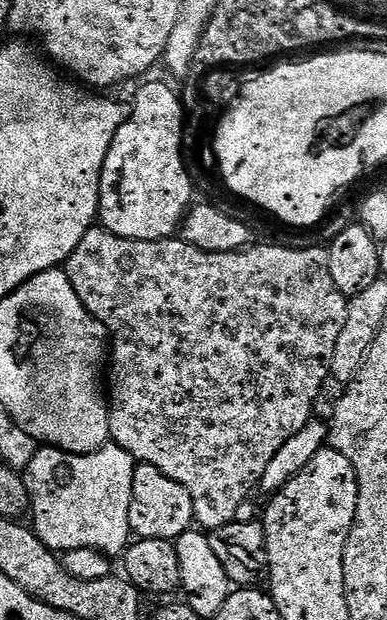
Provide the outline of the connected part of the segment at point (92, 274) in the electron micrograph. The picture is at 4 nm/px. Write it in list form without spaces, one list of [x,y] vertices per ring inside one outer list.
[[[94,225],[85,234],[83,241],[79,241],[75,253],[71,253],[71,257],[63,265],[63,270],[67,273],[71,285],[75,285],[75,293],[79,293],[79,301],[83,301],[86,309],[109,330],[111,340],[111,366],[107,371],[109,438],[118,447],[127,449],[127,453],[131,453],[131,457],[137,463],[155,465],[155,469],[159,469],[159,473],[171,477],[171,481],[179,481],[179,485],[183,485],[183,489],[187,489],[187,493],[191,493],[191,505],[193,506],[193,518],[196,526],[204,529],[206,532],[211,532],[223,525],[234,522],[239,505],[248,502],[251,497],[249,494],[252,491],[256,492],[258,490],[263,472],[267,469],[267,464],[275,461],[275,453],[279,453],[279,449],[283,449],[283,445],[287,445],[287,441],[291,441],[291,437],[295,437],[295,433],[299,433],[299,429],[306,427],[309,420],[314,418],[313,406],[315,405],[315,397],[318,396],[320,385],[322,385],[324,379],[331,373],[333,354],[335,353],[335,341],[339,341],[339,333],[343,330],[343,321],[347,321],[349,299],[343,293],[339,293],[339,289],[335,289],[335,281],[331,281],[331,269],[327,269],[327,257],[329,253],[324,246],[305,247],[300,251],[297,247],[257,247],[258,245],[250,245],[244,251],[219,253],[218,251],[204,251],[203,249],[199,249],[195,245],[185,242],[180,237],[127,239],[118,234],[118,232],[117,235],[113,231],[104,231],[101,225]]]

